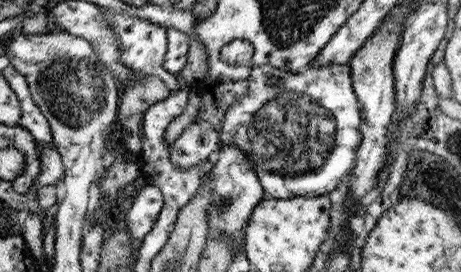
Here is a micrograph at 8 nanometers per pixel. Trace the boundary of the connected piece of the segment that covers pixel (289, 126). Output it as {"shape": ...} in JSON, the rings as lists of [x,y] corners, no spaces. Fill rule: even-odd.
{"shape":[[[315,59],[307,65],[304,70],[298,73],[290,71],[280,71],[271,65],[258,65],[253,67],[248,78],[247,92],[239,97],[231,105],[230,109],[224,115],[224,122],[220,125],[220,147],[224,144],[232,144],[238,151],[244,151],[246,159],[252,164],[253,169],[257,173],[258,179],[264,189],[265,195],[269,200],[284,200],[292,197],[317,197],[331,193],[340,185],[341,181],[346,179],[356,166],[356,153],[362,142],[361,124],[362,114],[360,103],[354,93],[352,85],[351,69],[348,63],[338,65],[337,63],[323,63],[321,67],[315,66]]]}

